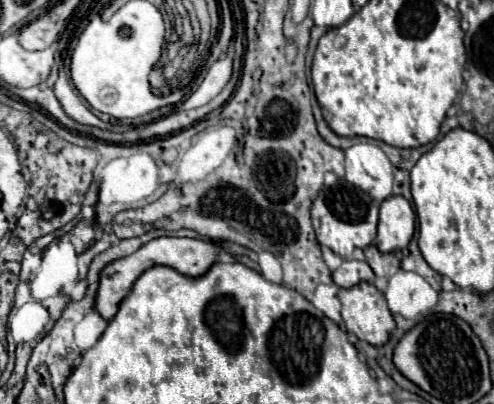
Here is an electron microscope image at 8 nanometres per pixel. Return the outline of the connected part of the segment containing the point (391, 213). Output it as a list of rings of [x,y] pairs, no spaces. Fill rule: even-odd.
[[[392,195],[380,203],[378,235],[374,245],[380,251],[404,249],[414,235],[414,209],[402,195]]]

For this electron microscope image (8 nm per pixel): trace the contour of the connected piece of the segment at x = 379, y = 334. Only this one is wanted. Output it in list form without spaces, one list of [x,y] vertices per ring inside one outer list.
[[[366,281],[356,283],[350,289],[340,289],[338,299],[342,303],[342,319],[350,333],[370,345],[384,345],[396,327],[384,295]]]

